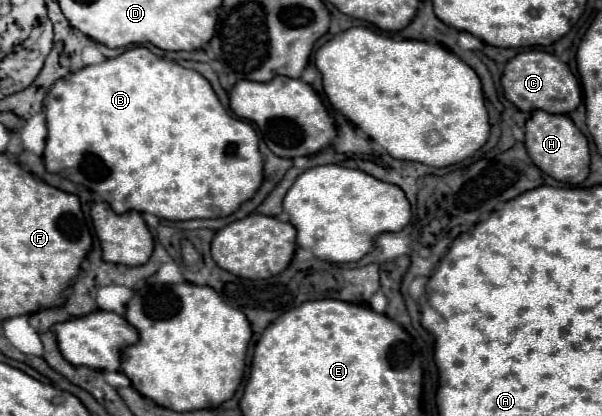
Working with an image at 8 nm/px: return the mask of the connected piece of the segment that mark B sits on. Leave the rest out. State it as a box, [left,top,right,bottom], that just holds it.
[44,46,264,220]

